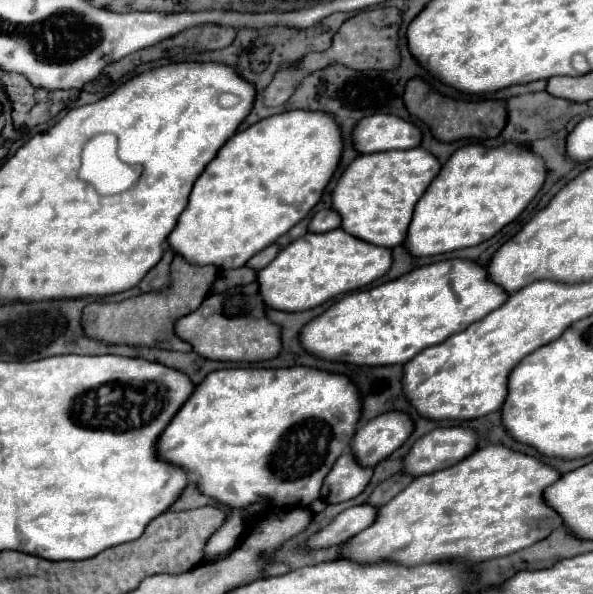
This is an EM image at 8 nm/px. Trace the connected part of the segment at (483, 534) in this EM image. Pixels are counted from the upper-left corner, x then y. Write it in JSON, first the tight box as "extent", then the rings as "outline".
{"extent":[339,446,561,566],"outline":[[[505,446],[475,450],[451,468],[419,476],[377,510],[377,520],[345,542],[339,558],[359,564],[393,560],[401,566],[457,560],[465,566],[509,556],[561,526],[561,518],[543,502],[543,490],[559,478],[539,460]]]}

